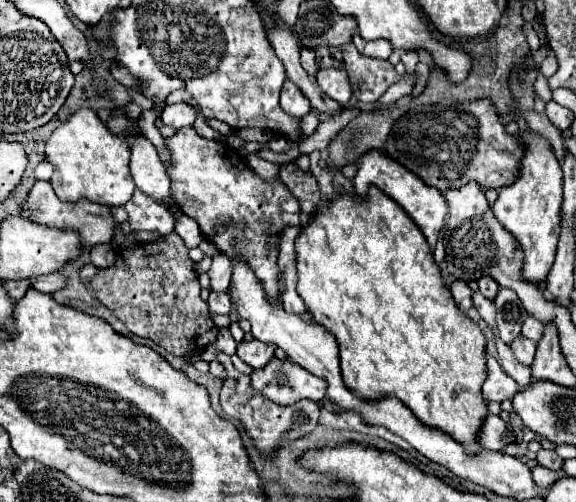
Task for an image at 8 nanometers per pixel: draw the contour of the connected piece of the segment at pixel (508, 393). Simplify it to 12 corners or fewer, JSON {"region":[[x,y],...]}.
{"region":[[487,356],[489,376],[485,400],[511,400],[519,384],[493,356]]}

